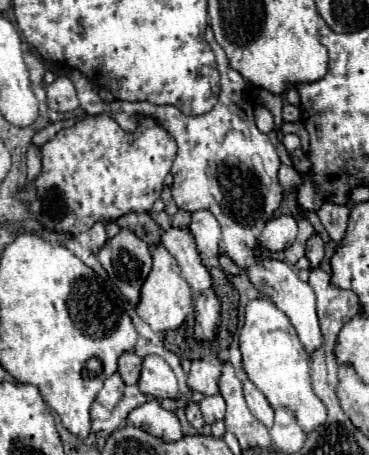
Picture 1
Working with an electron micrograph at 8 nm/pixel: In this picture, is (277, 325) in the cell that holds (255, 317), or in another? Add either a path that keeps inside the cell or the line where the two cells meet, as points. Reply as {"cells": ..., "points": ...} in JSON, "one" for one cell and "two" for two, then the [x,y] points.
{"cells":"one","points":[[268,313]]}

